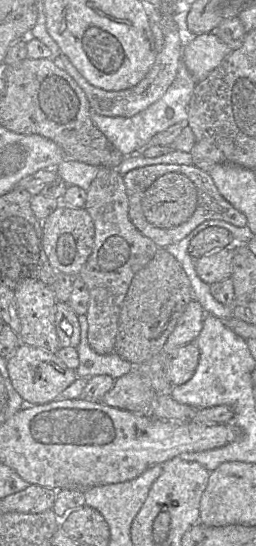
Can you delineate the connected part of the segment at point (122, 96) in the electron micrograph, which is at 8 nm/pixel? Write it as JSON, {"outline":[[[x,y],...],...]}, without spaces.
{"outline":[[[177,27],[167,29],[164,38],[163,49],[157,53],[155,62],[149,72],[137,85],[125,90],[106,91],[92,86],[78,72],[62,51],[59,59],[63,64],[61,69],[64,69],[84,91],[93,112],[109,117],[132,117],[158,101],[165,94],[177,75],[186,38]]]}

